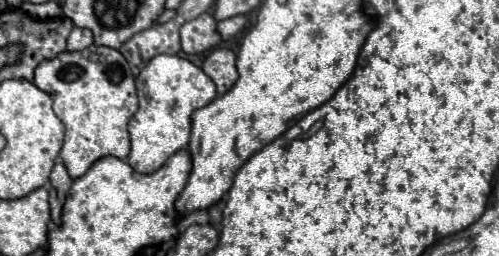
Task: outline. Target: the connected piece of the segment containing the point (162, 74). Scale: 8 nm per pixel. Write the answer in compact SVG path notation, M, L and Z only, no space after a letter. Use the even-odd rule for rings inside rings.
M157 54L151 58L135 78L135 84L139 110L135 112L133 122L129 122L131 152L127 156L127 164L141 174L151 174L159 170L171 154L189 144L191 114L215 100L217 90L213 80L209 80L201 68L185 58L169 54Z

